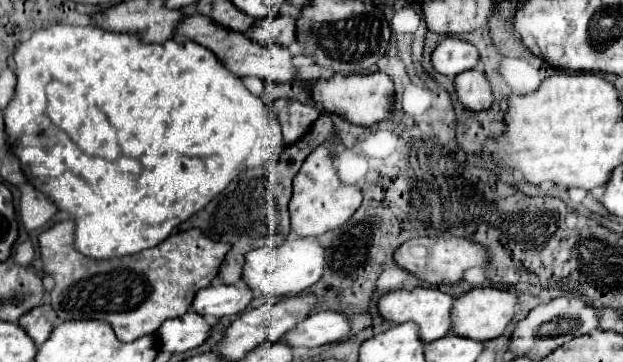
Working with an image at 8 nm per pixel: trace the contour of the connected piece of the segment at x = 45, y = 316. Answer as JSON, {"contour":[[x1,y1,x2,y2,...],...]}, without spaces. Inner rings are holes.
{"contour":[[41,305,41,307,35,307,33,311,25,313,17,323,19,327,23,327,27,331,27,335,37,343,41,345,49,331,53,331,53,323,57,321,57,315,53,315,53,309,49,305]]}

